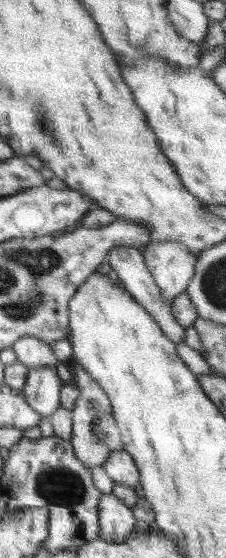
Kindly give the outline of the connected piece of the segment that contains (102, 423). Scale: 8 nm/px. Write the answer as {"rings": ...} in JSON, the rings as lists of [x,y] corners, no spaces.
{"rings":[[[77,364],[72,370],[72,381],[75,382],[74,385],[79,390],[79,397],[71,410],[73,414],[71,445],[75,457],[85,466],[90,468],[103,466],[107,462],[108,456],[117,450],[124,449],[125,444],[104,389],[88,374],[88,371],[84,370],[84,367]]]}

